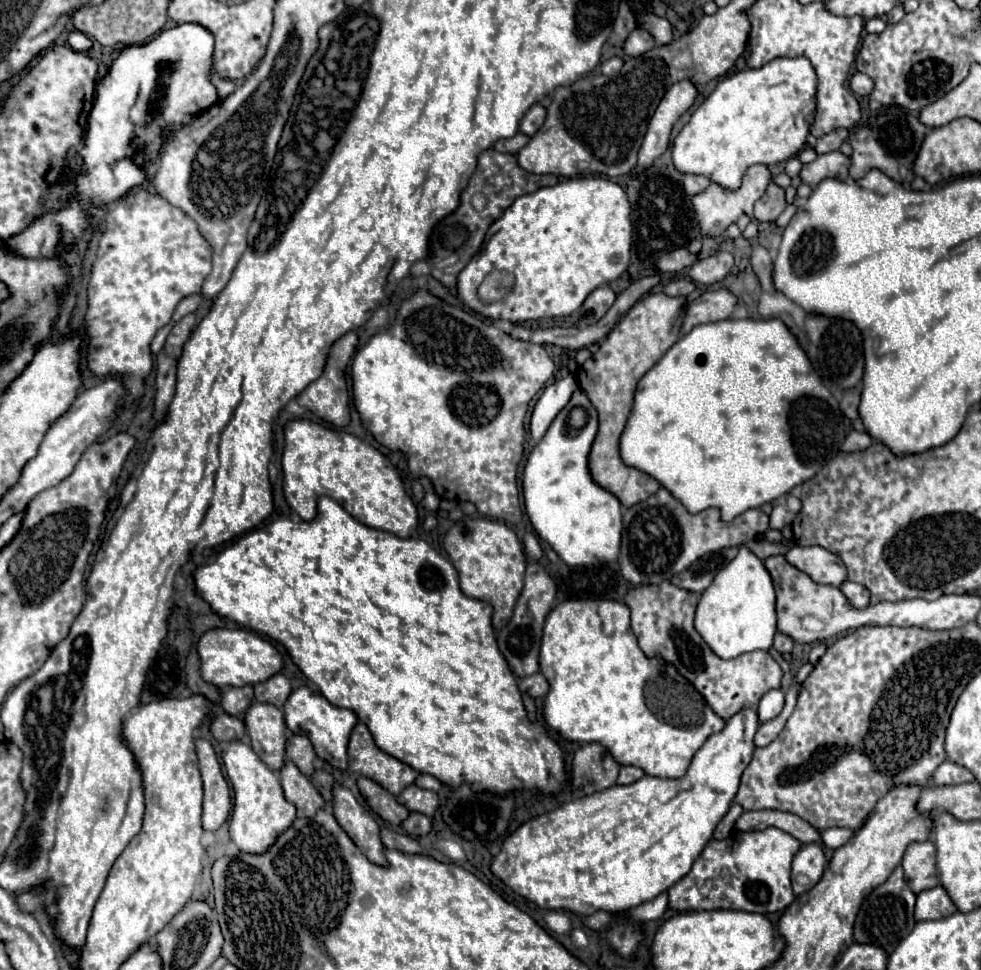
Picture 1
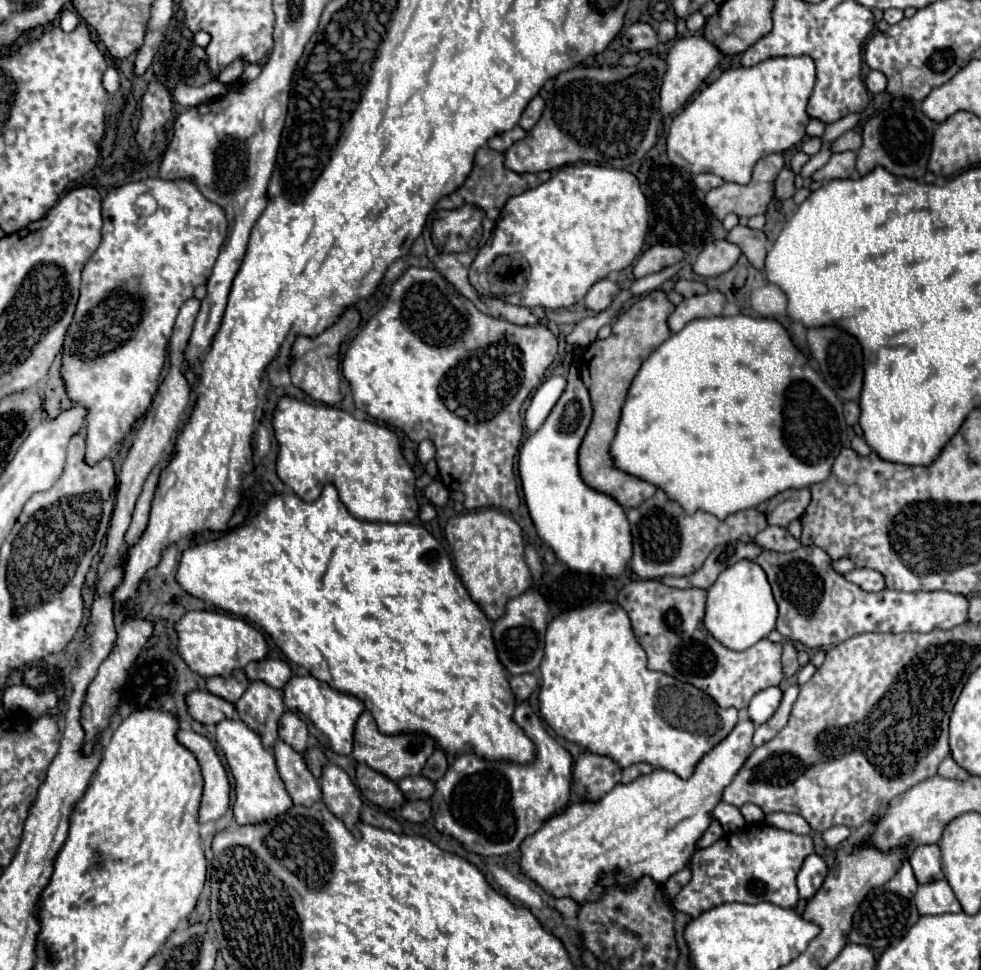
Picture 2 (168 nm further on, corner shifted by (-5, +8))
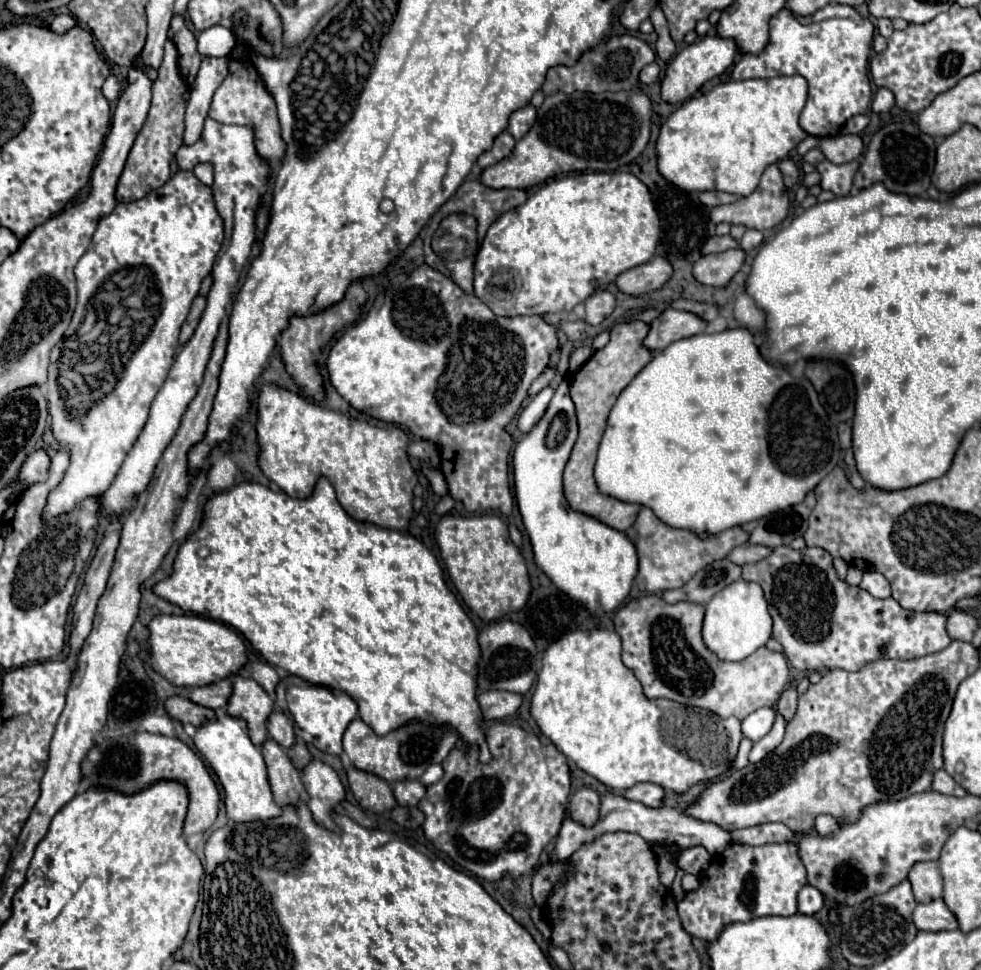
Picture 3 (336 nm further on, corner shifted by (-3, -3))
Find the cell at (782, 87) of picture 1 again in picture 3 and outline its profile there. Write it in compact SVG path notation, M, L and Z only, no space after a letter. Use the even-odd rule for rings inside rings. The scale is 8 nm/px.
M802 75L720 83L712 91L682 103L664 121L656 141L658 171L664 179L684 191L726 191L734 195L750 195L758 187L766 165L786 159L790 151L806 137L806 131L798 123L806 97L808 81Z

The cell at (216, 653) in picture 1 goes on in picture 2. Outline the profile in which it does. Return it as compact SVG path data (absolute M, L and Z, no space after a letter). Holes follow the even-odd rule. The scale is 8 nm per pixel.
M208 610L186 612L174 624L178 642L176 650L188 668L204 678L210 676L230 676L236 668L244 668L248 662L258 662L266 656L266 638L242 618L230 614L218 614Z

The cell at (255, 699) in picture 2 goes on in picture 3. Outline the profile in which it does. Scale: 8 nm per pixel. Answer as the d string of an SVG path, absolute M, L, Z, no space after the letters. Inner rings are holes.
M240 675L232 677L234 693L228 701L228 713L232 717L242 717L250 727L250 739L254 745L264 745L268 739L266 719L274 711L272 697L252 679L244 679Z

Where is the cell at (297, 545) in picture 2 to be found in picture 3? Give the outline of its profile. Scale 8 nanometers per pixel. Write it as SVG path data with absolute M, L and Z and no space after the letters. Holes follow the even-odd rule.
M322 477L316 483L314 493L308 499L292 499L282 491L272 491L264 485L258 483L240 483L234 489L214 495L206 503L206 513L204 513L204 525L200 531L190 535L174 561L174 573L160 581L154 587L154 593L168 599L170 603L178 605L184 611L202 615L202 617L212 617L214 621L220 621L224 625L230 625L238 629L254 649L262 653L262 657L276 665L286 669L292 675L298 675L302 679L310 679L310 683L318 683L322 687L330 689L340 689L348 693L356 703L358 703L358 715L364 723L368 723L376 735L386 735L386 731L394 731L394 727L402 727L402 723L410 723L410 719L418 719L420 723L450 723L460 735L464 743L474 743L478 747L482 763L490 763L490 749L486 747L486 733L484 733L484 723L482 723L482 711L478 711L478 659L482 655L478 647L478 631L462 605L458 603L456 595L448 589L444 581L444 571L438 563L438 559L426 549L416 537L402 533L402 531L392 531L392 529L380 529L370 523L360 523L354 521L338 503L336 491L330 485L326 477Z

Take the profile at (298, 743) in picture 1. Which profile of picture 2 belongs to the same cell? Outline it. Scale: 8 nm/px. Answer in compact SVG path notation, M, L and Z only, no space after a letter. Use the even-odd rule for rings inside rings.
M286 710L286 712L282 714L280 722L278 722L278 734L280 734L280 738L282 738L286 744L290 744L296 752L304 752L304 750L306 750L308 728L306 728L306 722L304 722L298 714Z

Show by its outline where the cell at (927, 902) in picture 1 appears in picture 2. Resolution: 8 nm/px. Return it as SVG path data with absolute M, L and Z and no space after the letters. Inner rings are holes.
M946 880L918 886L914 900L916 900L918 912L922 916L924 914L946 914L946 912L958 914L962 910L960 902L956 900L956 896L954 896L954 892Z

